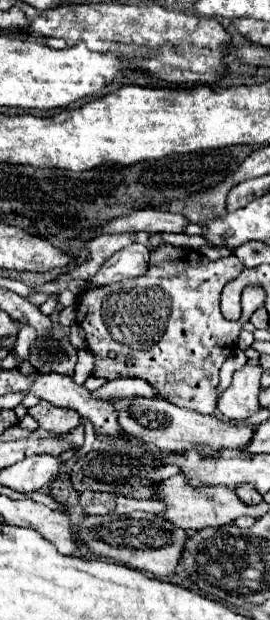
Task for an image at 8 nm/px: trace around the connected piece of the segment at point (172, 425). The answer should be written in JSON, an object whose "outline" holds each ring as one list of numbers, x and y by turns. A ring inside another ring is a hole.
{"outline":[[124,397,112,399,114,411,118,413,118,425,126,435,140,437,144,443,152,443,162,451,186,451,192,443,204,443,204,447,228,447,244,449,254,433,254,427,234,427,212,415,202,415,196,411,180,409,166,399,146,399,146,397]]}

